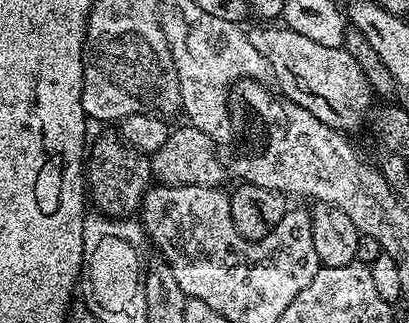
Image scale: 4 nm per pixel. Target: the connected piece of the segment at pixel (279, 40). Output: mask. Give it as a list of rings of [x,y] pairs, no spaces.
[[[264,26],[264,29],[247,29],[254,50],[266,58],[271,75],[276,76],[287,99],[314,114],[326,125],[352,134],[364,124],[364,112],[372,108],[374,93],[362,66],[354,60],[345,47],[322,46],[283,26]]]

